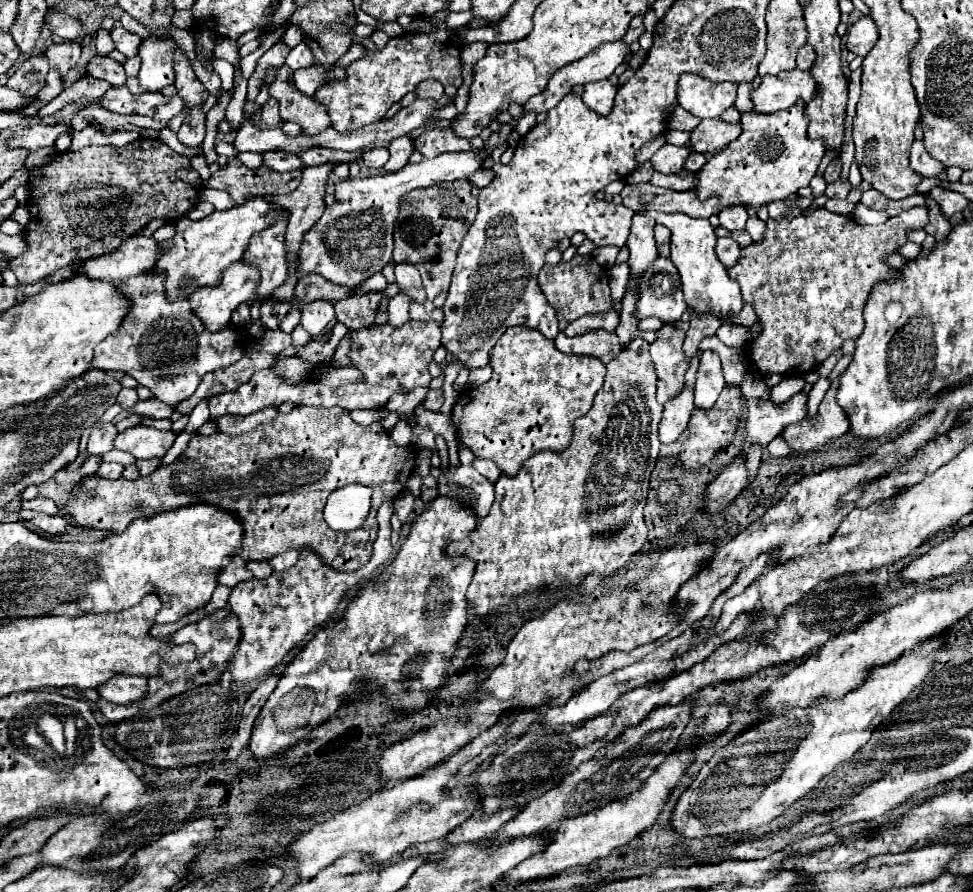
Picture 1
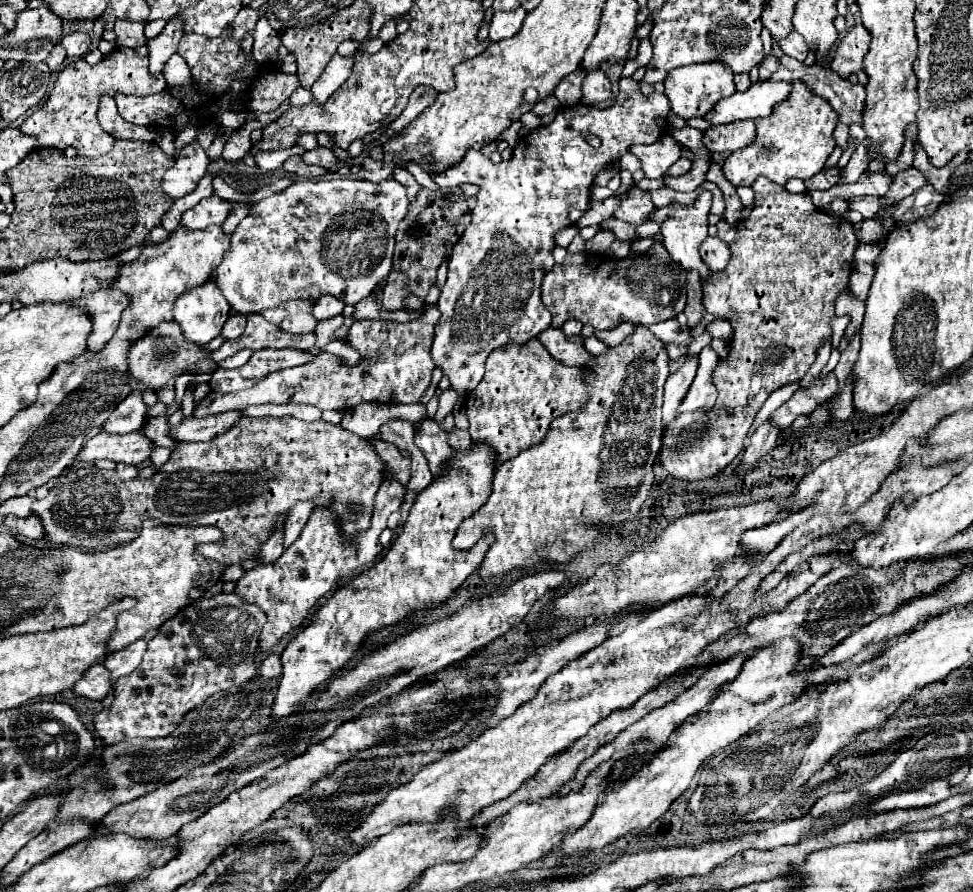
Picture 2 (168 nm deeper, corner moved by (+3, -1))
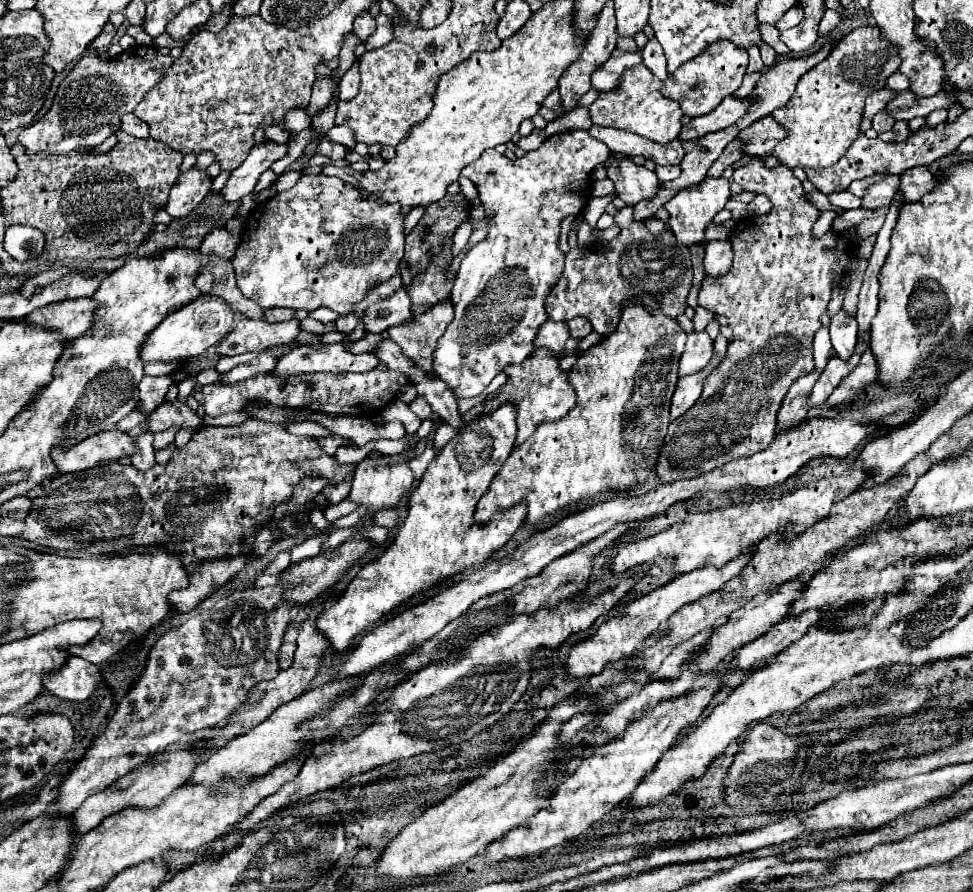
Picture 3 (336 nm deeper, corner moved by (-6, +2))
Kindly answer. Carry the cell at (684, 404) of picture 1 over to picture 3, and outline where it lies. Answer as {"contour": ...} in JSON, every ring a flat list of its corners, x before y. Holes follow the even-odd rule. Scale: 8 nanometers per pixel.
{"contour":[[692,332,686,340,686,350,680,358,680,376,700,372,712,358,712,338,708,332]]}

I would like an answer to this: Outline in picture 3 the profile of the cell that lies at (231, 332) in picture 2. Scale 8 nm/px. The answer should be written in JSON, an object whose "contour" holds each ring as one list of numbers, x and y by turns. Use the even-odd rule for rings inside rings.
{"contour":[[240,320,234,330,216,346,216,354,220,356,236,356,246,352,262,352,270,346,290,344,300,332,298,320,286,320,279,323,264,320]]}

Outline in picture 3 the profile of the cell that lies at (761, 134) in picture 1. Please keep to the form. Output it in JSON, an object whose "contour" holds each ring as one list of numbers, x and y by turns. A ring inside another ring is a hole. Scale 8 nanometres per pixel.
{"contour":[[860,26,846,34,836,48,828,54,828,58,820,64,816,64,812,70,808,70,796,84,796,92,790,98,790,102,778,110,774,110,774,120,788,128,788,136,776,146,774,156,786,166,786,168,822,168,822,166,834,166,842,154,850,148,850,142,860,136,860,122,864,116,864,102,870,92,882,90,886,86,886,80,898,72,900,58,898,48,892,42,886,42,882,38,882,32,878,26]]}

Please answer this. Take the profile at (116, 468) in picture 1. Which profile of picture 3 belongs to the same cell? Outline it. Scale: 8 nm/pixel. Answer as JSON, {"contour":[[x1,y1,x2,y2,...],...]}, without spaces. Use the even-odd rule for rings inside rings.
{"contour":[[144,432,142,436,136,438,138,442,138,450,132,456,132,466,136,466,138,470,150,470,150,466,154,466,154,448,152,448,152,440,154,434,152,432]]}

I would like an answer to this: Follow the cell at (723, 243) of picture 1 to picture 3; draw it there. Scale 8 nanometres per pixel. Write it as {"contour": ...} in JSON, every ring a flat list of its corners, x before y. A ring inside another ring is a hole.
{"contour":[[708,242,704,256,704,270,708,276,722,276,730,270,732,262,732,246,730,242]]}

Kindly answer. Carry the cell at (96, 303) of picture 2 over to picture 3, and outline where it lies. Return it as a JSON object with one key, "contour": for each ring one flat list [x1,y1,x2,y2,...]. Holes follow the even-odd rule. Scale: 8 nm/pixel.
{"contour":[[92,298,64,300,30,312,24,318,24,322,42,326,52,332,60,332,64,340,72,340,92,328,96,318,96,308,98,306]]}

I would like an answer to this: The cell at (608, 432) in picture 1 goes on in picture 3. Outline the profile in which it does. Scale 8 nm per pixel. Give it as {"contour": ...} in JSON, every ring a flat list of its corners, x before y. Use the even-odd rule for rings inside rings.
{"contour":[[628,302,620,312,616,330,584,352,568,372,576,394,576,406,558,422,542,422,542,426,538,426,522,446,512,450,510,458,494,476,488,492,480,498,474,518,480,524,486,524,494,512,508,510,526,498,526,524,536,524,550,512,556,514,608,486,622,488,622,492,650,490,650,486,646,486,646,478,654,470,670,424,670,398,676,390,678,362,684,352,684,342,686,332,680,328,678,320,672,320,660,310,648,312,644,306]]}

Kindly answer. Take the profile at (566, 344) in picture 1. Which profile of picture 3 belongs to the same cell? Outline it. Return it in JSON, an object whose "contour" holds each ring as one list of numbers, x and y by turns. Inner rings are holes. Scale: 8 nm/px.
{"contour":[[544,322,538,330,538,338,534,338,534,346,546,346,548,350,552,352,562,352,564,350,564,344,566,344,566,338,568,338,568,328,566,324,562,322]]}

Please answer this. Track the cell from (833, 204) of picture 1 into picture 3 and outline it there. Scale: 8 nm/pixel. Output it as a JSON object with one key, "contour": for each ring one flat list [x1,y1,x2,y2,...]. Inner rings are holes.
{"contour":[[916,166,916,168,906,170,900,176,900,180,902,180,900,192,904,194,904,200,908,200,908,202,918,202,924,194,932,192,934,186,938,184,936,178,924,166]]}

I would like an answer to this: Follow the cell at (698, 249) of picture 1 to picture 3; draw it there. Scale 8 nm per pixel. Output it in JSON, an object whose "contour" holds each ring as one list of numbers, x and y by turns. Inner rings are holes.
{"contour":[[706,176,698,186,692,188,684,188,680,190,670,202,664,204,664,208,670,214,670,228,676,236,676,240,680,240,682,244,690,246,696,242,704,242,704,228,712,222,712,218,724,208,724,204,730,200,730,188,728,188,728,180,724,176,720,178,710,178]]}

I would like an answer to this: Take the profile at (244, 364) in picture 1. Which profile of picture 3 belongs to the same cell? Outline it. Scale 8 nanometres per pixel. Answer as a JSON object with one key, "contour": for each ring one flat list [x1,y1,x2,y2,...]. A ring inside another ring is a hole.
{"contour":[[330,344,324,348,300,346,288,352,278,360,276,374,278,376,294,376,304,372,368,372,380,364,378,356,370,354,350,354,344,350,342,344]]}

